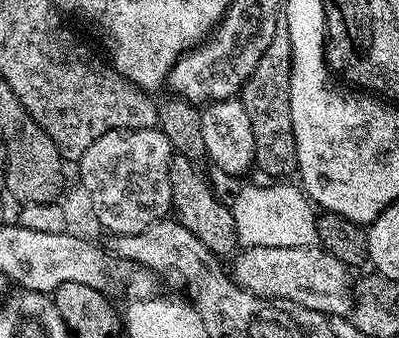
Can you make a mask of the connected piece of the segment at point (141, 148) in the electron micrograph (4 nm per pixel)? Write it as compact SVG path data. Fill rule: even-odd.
M153 127L136 131L110 131L97 137L97 141L93 141L89 149L85 149L85 153L77 160L79 179L91 198L91 207L95 210L100 225L104 227L104 232L112 235L132 235L149 229L149 225L153 225L159 219L168 218L172 210L169 185L172 154L173 148L165 133Z

